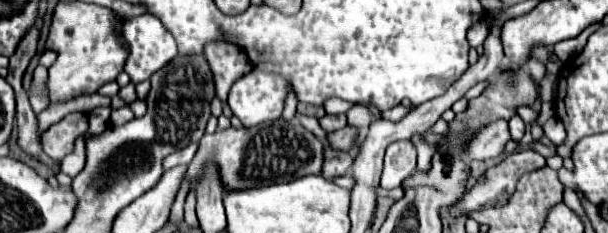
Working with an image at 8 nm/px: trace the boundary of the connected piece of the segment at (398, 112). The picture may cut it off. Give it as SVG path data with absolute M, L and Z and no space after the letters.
M400 104L390 110L383 112L382 117L392 122L398 122L404 116L406 116L412 109L413 109L413 106L406 108Z

